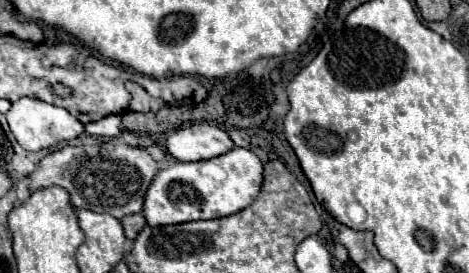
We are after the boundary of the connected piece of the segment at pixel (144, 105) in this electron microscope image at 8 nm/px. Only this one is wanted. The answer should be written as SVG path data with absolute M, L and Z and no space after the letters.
M127 82L125 84L125 88L131 92L131 96L133 96L133 100L131 100L131 104L129 104L129 110L133 110L133 112L157 112L157 110L161 110L163 106L165 106L165 102L161 102L159 98L153 98L153 96L149 96L141 86L137 86L135 82Z

